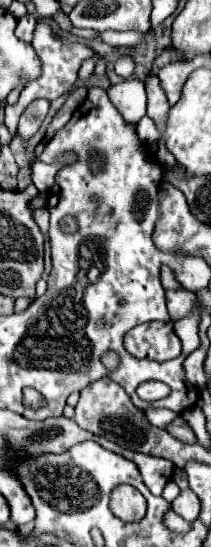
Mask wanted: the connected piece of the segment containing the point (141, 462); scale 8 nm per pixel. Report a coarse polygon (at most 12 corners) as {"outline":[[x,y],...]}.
{"outline":[[98,439],[102,447],[134,461],[144,485],[162,495],[174,463]]}

